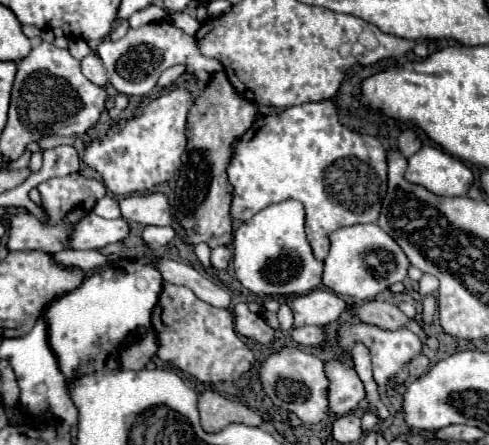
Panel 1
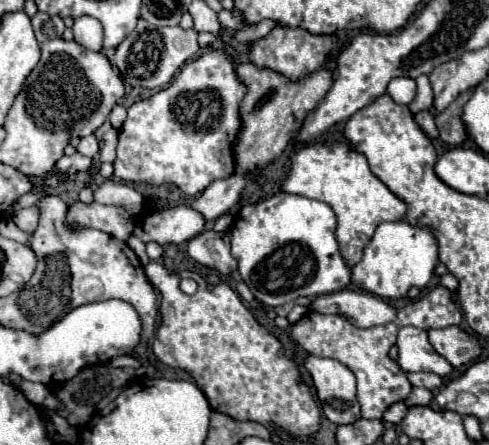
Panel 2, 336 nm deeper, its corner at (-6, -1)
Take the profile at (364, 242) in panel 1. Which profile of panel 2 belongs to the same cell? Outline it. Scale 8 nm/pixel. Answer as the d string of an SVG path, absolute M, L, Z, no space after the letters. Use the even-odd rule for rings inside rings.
M405 220L381 222L363 248L361 262L351 268L351 282L381 298L403 298L411 286L423 288L431 280L437 262L437 242L427 228L411 226Z

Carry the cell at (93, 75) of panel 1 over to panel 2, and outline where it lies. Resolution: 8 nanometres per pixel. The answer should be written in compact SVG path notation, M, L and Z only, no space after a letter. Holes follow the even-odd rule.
M91 16L75 18L73 34L75 34L75 42L79 42L79 46L83 46L87 50L101 52L103 28L101 28L101 24L95 18L91 18Z

